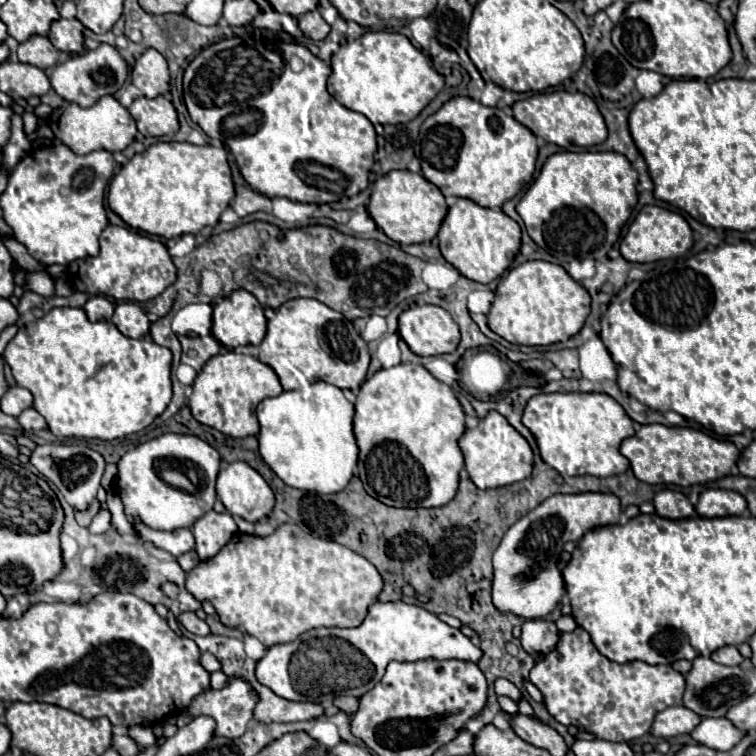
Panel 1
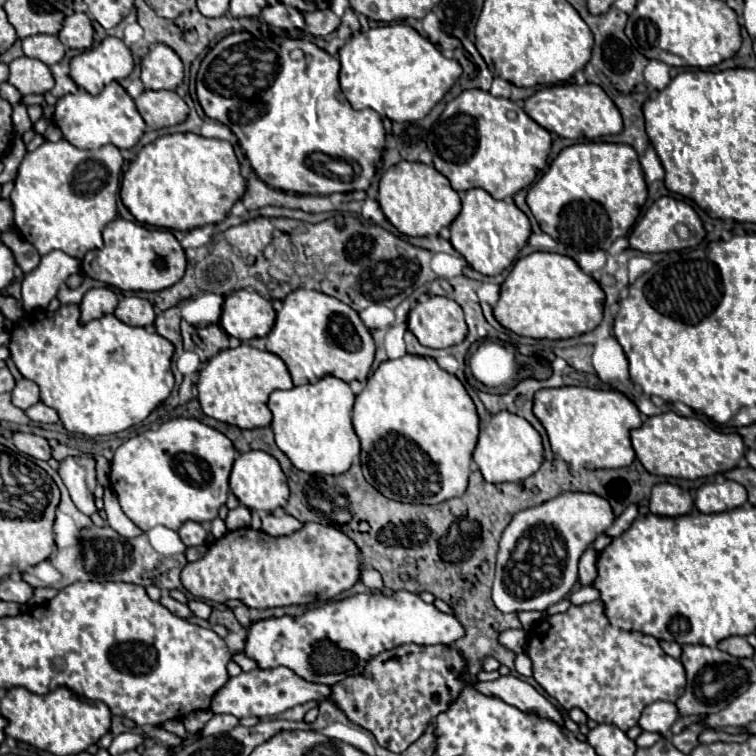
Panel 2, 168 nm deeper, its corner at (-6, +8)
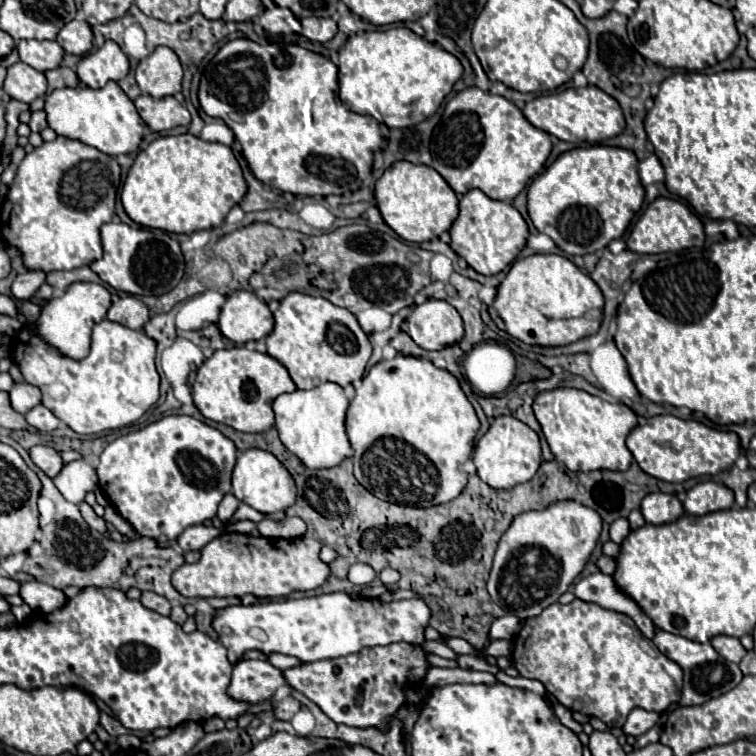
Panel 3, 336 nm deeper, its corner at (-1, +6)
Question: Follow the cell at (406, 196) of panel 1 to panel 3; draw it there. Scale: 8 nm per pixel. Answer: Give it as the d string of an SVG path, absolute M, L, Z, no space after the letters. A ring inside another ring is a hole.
M394 162L376 182L376 206L384 222L408 242L424 242L446 232L458 216L458 196L430 166Z

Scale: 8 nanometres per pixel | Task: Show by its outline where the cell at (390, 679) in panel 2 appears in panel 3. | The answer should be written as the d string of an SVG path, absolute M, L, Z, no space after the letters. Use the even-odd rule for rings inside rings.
M406 642L394 646L374 646L374 650L360 650L346 658L334 658L334 662L312 662L284 670L288 684L302 692L308 700L320 706L320 710L336 724L356 728L376 728L380 732L390 730L390 720L406 704L408 688L416 688L424 682L432 664L420 646Z

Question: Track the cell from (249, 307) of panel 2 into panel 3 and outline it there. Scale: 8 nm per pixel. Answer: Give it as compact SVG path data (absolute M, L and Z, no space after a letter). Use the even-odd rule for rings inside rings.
M232 292L220 312L218 328L234 344L246 344L248 340L262 340L272 332L274 318L266 302L254 292Z

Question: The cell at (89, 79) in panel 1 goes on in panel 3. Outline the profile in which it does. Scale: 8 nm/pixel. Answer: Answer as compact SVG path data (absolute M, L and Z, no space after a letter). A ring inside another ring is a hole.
M106 40L102 48L82 56L76 66L78 80L88 88L102 88L106 82L122 80L128 74L128 58L114 40Z

